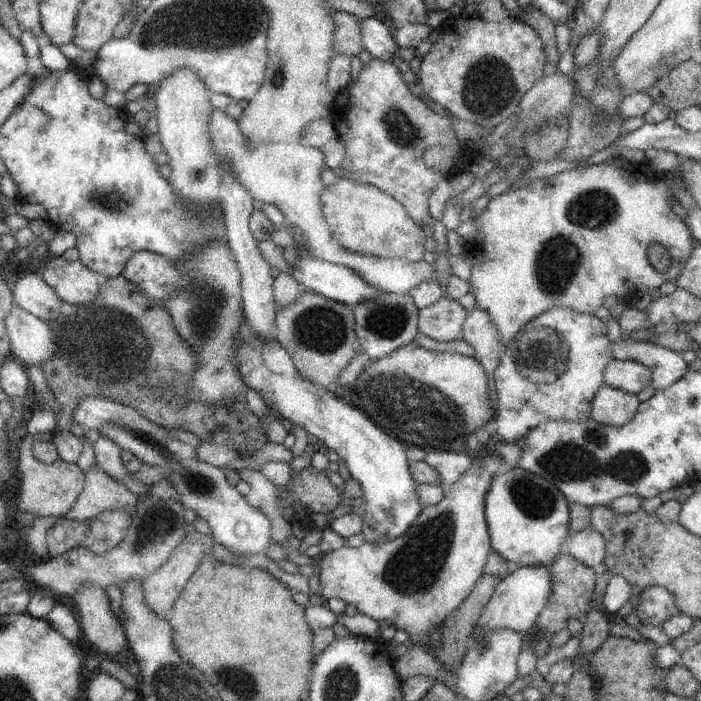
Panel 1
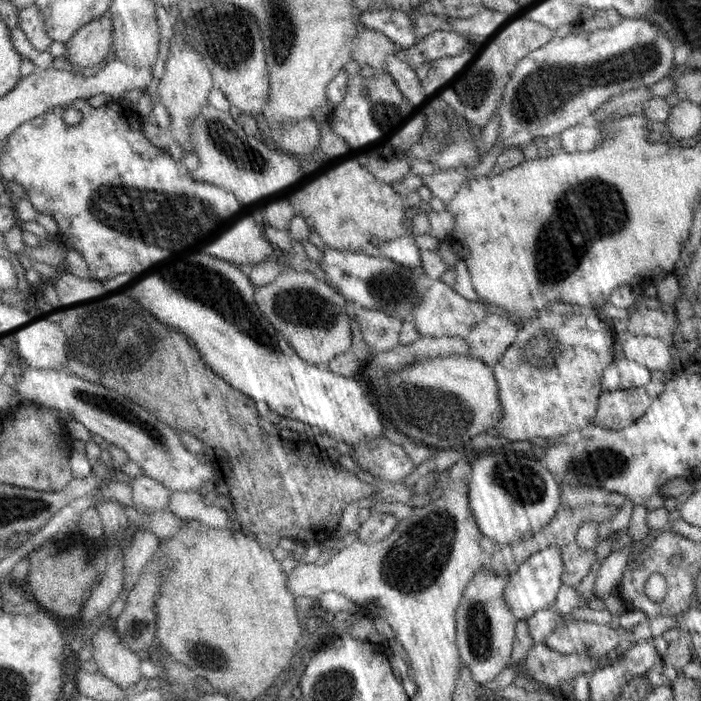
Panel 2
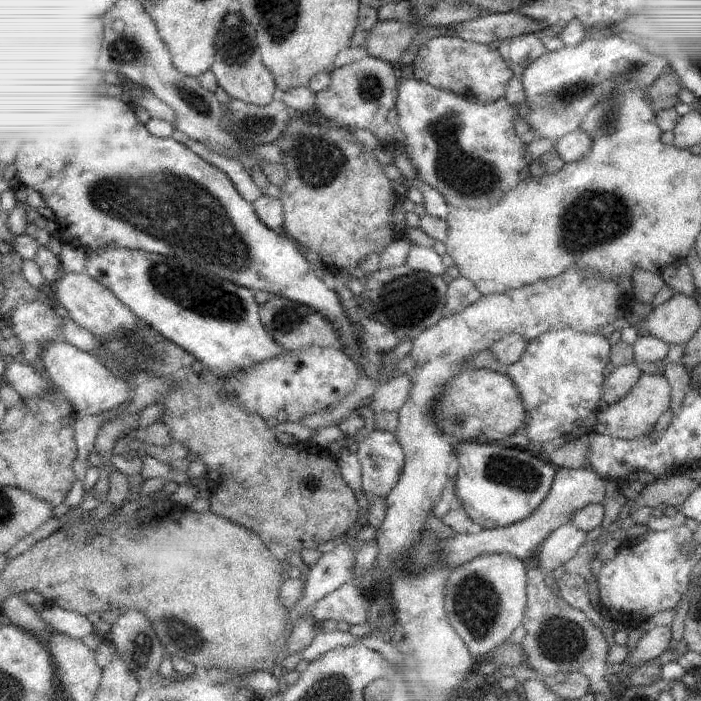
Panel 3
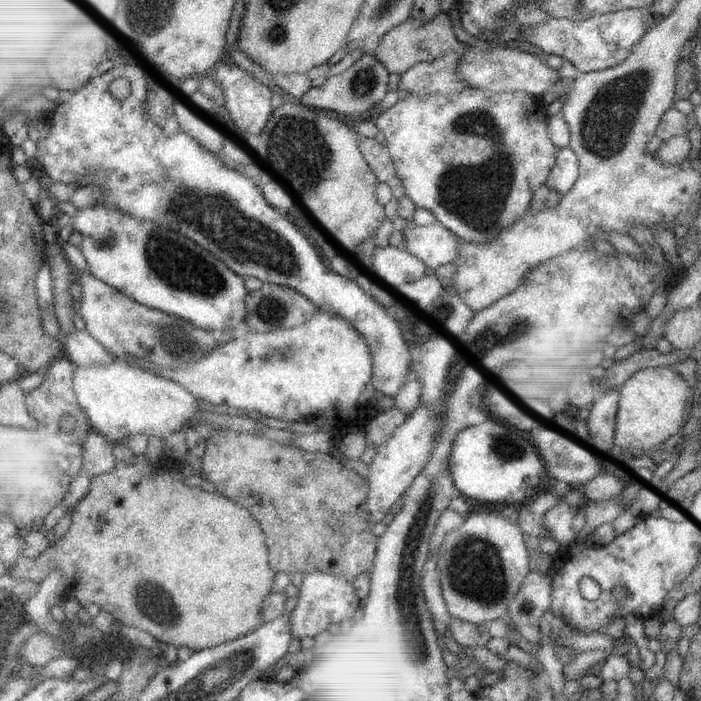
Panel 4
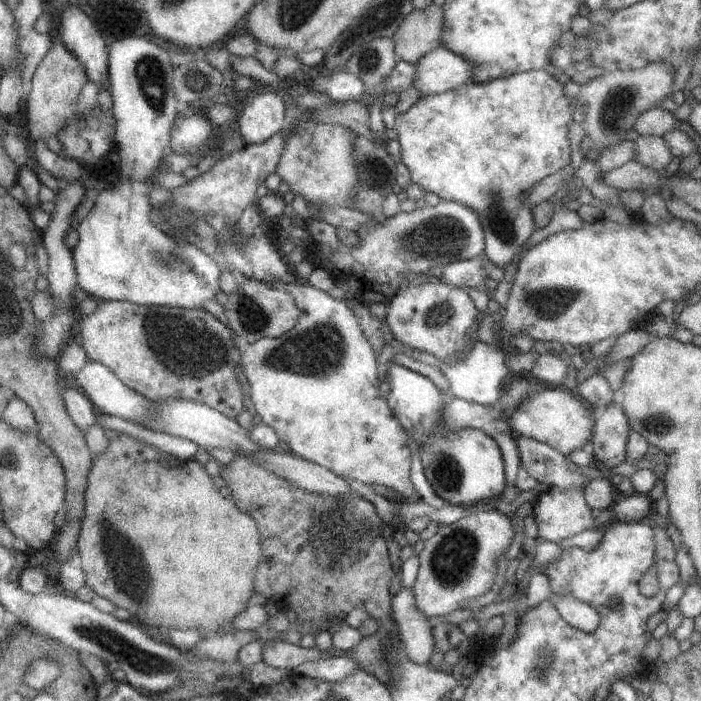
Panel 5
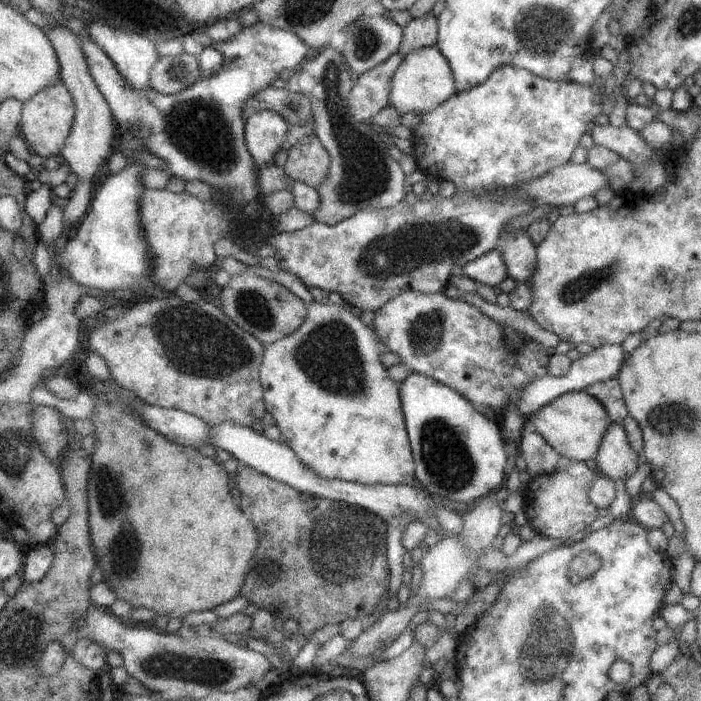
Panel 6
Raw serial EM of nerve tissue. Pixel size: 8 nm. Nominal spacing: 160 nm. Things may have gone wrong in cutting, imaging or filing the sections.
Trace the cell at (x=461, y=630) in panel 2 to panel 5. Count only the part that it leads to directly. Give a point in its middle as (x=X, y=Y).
(x=456, y=565)

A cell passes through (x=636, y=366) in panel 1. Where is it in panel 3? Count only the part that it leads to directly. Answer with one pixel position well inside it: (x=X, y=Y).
(x=622, y=378)

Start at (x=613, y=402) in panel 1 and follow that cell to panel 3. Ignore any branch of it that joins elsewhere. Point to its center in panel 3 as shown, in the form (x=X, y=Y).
(x=634, y=415)

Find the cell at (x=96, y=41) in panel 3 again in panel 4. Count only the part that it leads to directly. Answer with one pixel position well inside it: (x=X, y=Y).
(x=74, y=61)

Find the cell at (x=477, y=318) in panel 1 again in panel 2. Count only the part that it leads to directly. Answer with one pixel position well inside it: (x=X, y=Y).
(x=494, y=336)

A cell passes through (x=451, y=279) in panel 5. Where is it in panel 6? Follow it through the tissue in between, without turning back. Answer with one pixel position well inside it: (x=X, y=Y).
(x=491, y=270)

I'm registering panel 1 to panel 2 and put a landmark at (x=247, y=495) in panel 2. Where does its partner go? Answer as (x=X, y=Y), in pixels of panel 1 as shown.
(x=251, y=501)

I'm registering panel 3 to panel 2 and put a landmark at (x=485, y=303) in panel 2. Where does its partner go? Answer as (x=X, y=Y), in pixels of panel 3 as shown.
(x=489, y=309)

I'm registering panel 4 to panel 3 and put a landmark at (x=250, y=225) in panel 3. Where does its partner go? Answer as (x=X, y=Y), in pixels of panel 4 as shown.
(x=259, y=213)

